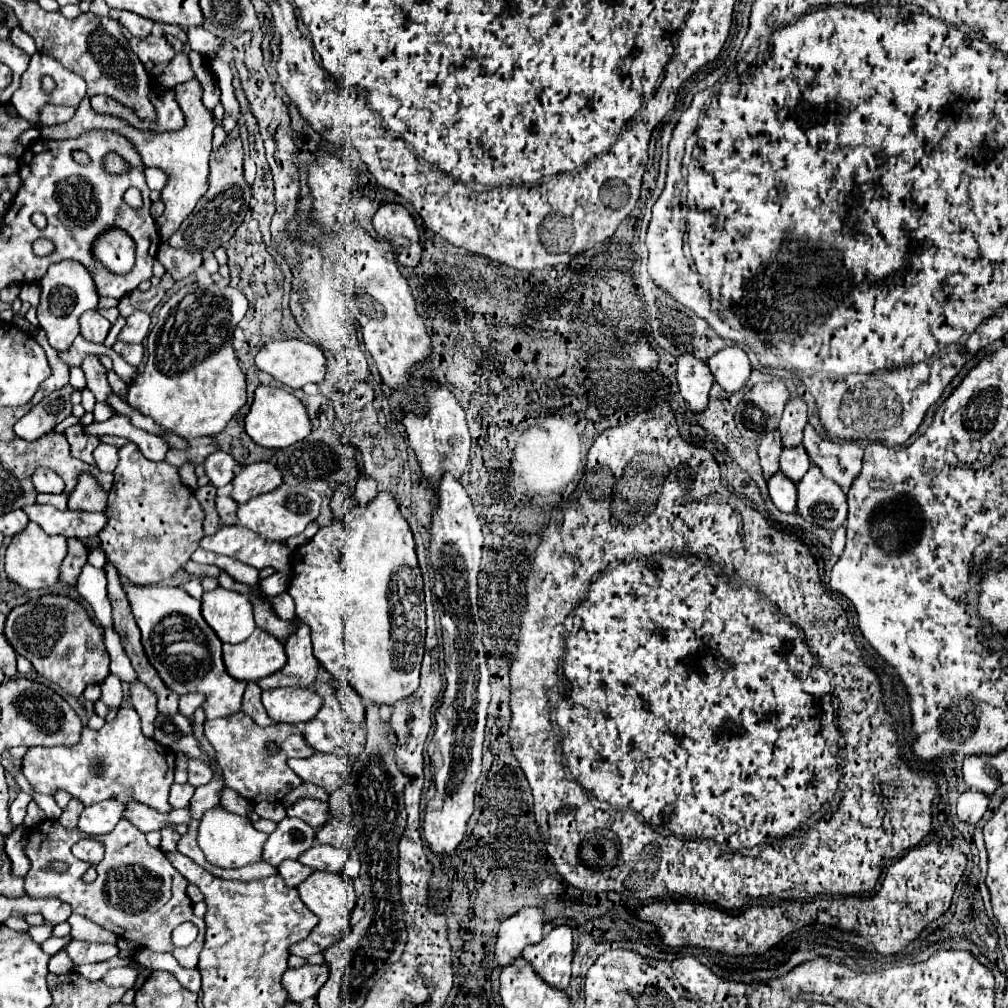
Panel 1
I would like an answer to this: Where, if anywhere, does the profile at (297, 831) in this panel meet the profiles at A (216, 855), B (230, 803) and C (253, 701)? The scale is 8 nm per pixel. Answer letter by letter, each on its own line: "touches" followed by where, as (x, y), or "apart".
A: touches (262, 847)
B: apart
C: apart

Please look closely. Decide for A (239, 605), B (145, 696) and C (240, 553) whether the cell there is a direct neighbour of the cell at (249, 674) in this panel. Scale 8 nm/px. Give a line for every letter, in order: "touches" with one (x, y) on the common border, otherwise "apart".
A: touches (242, 640)
B: apart
C: apart

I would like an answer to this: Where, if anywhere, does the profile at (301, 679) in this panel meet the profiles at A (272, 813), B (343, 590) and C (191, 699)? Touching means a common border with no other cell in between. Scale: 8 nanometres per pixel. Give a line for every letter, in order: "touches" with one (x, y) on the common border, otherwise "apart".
A: apart
B: touches (310, 639)
C: apart

